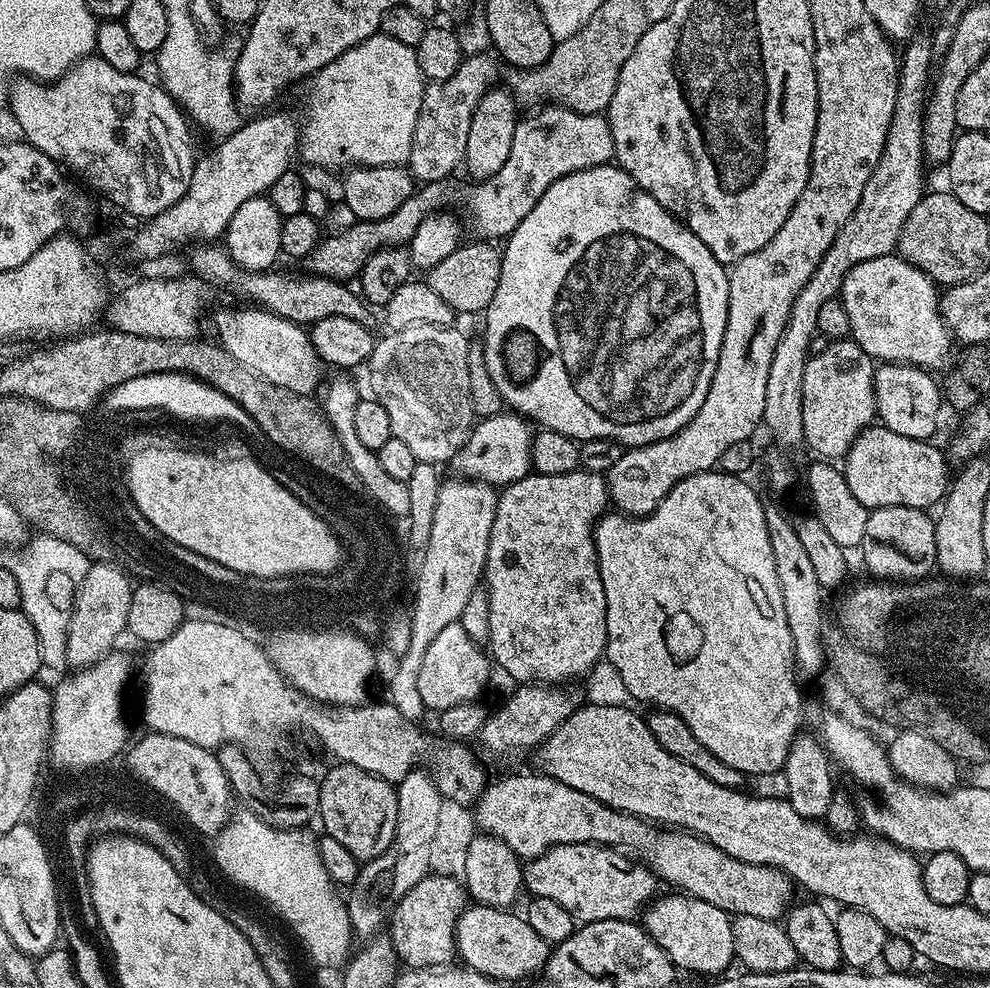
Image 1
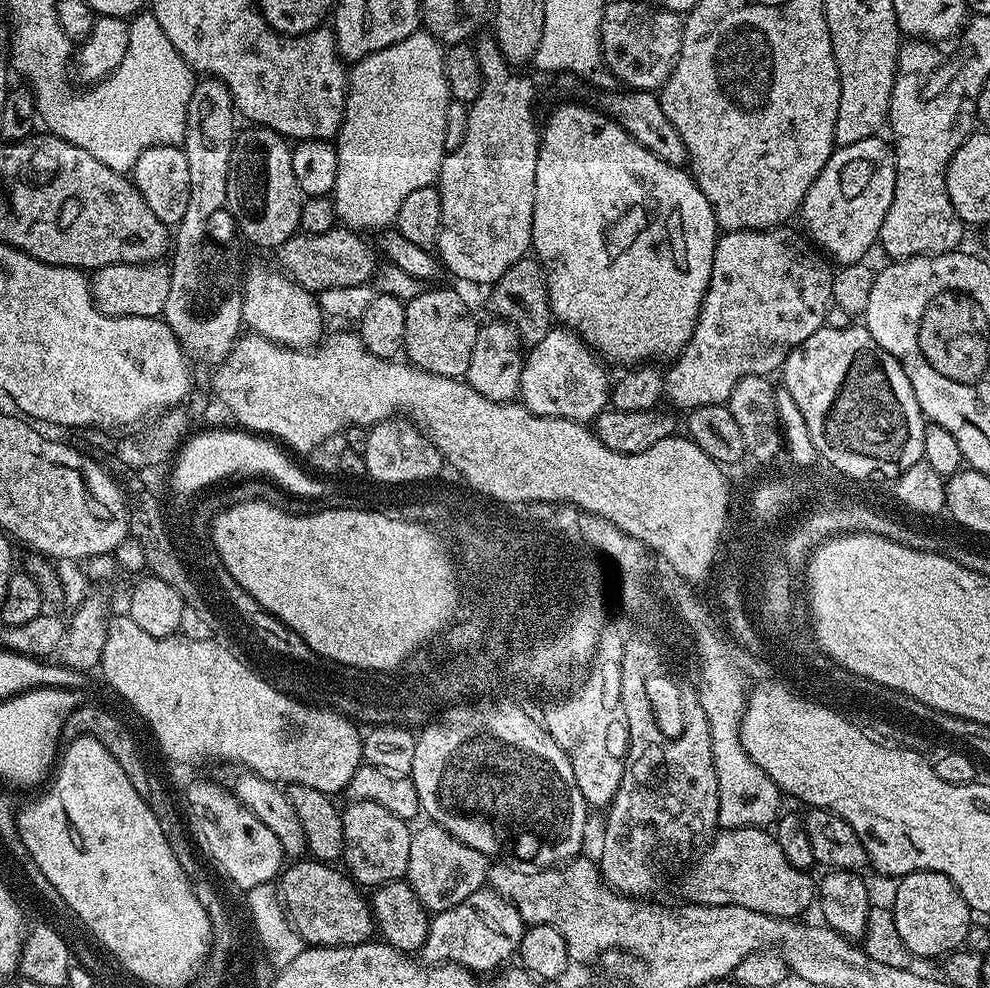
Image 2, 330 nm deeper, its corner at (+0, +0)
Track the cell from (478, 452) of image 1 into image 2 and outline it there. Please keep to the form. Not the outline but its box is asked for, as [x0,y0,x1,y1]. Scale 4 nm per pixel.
[519,326,610,422]

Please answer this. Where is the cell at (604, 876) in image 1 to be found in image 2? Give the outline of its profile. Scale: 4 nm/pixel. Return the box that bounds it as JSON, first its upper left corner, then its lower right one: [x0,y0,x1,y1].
[687,828,818,918]

